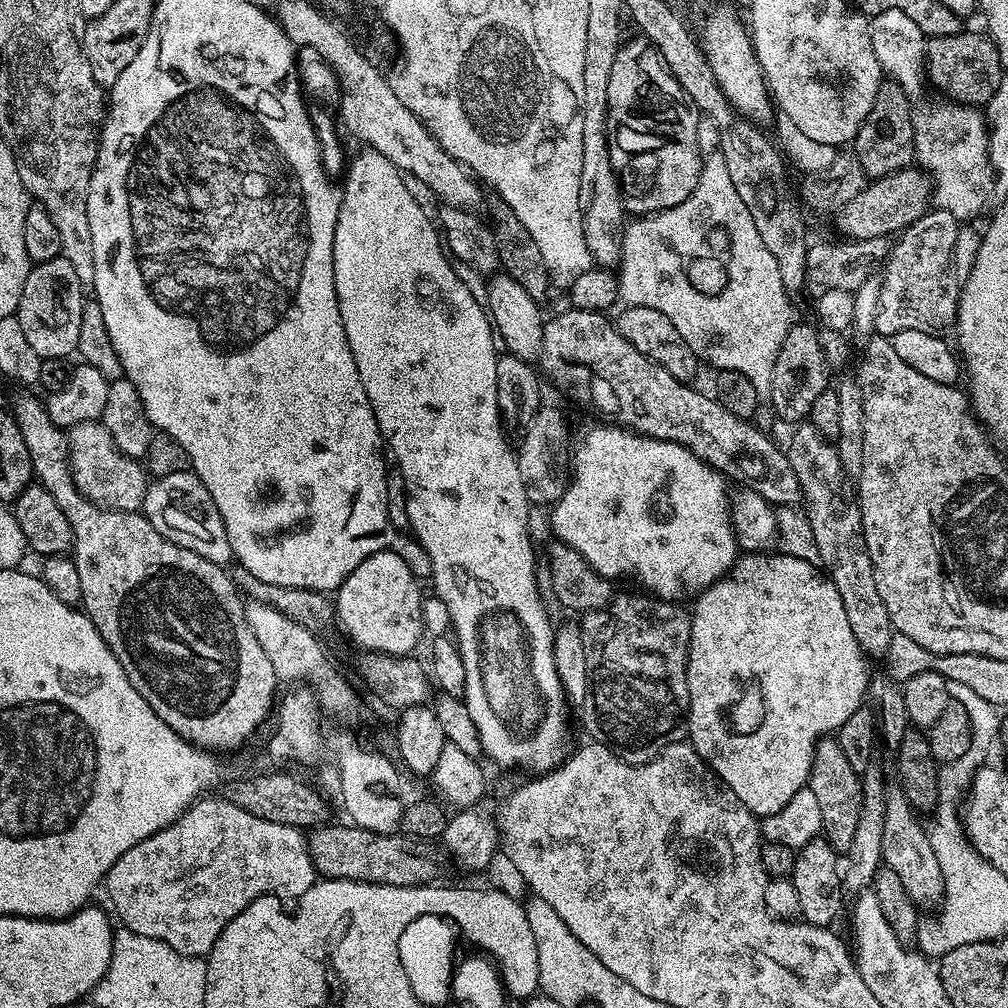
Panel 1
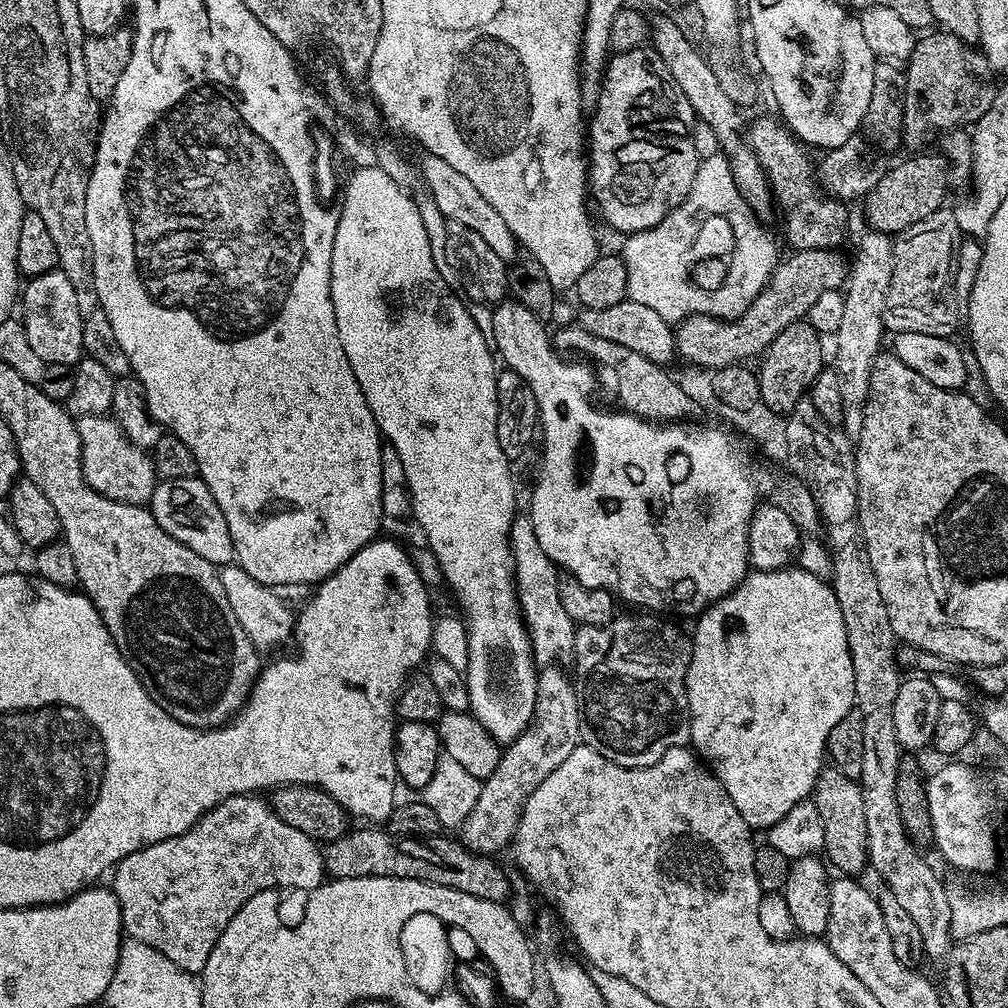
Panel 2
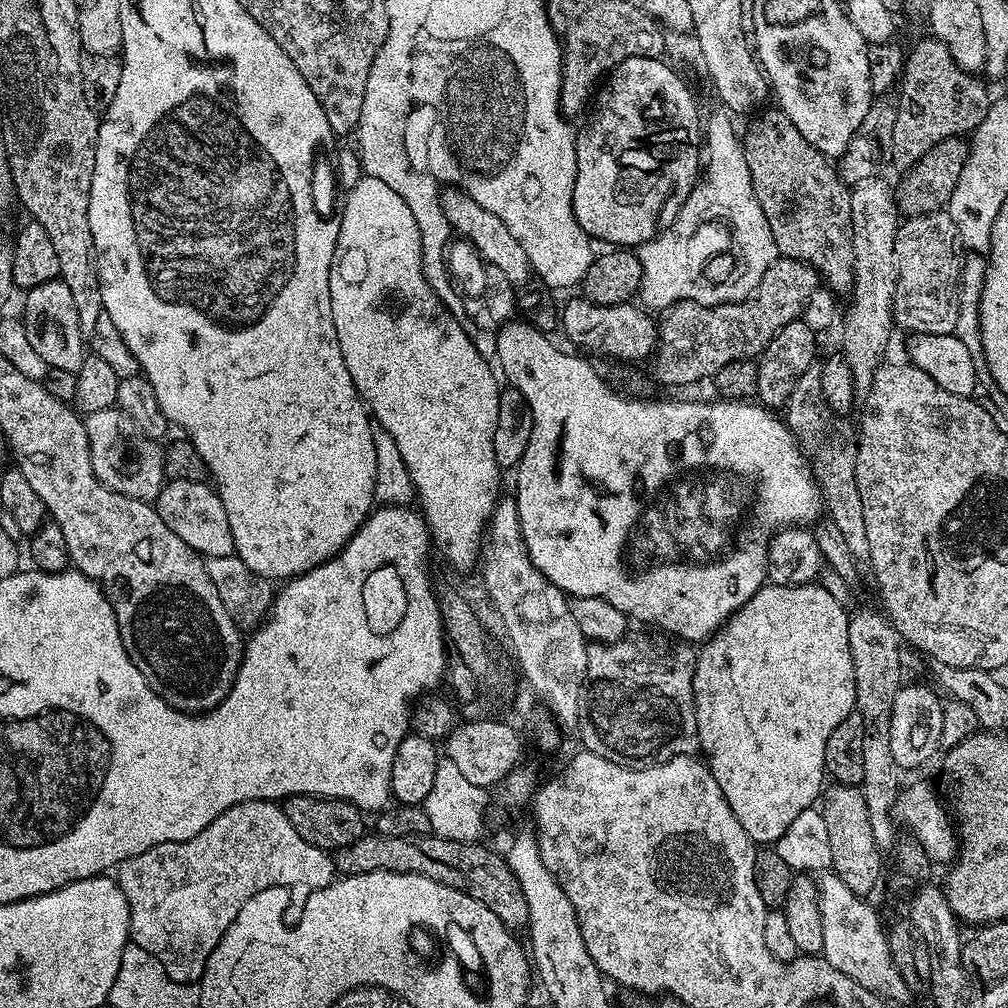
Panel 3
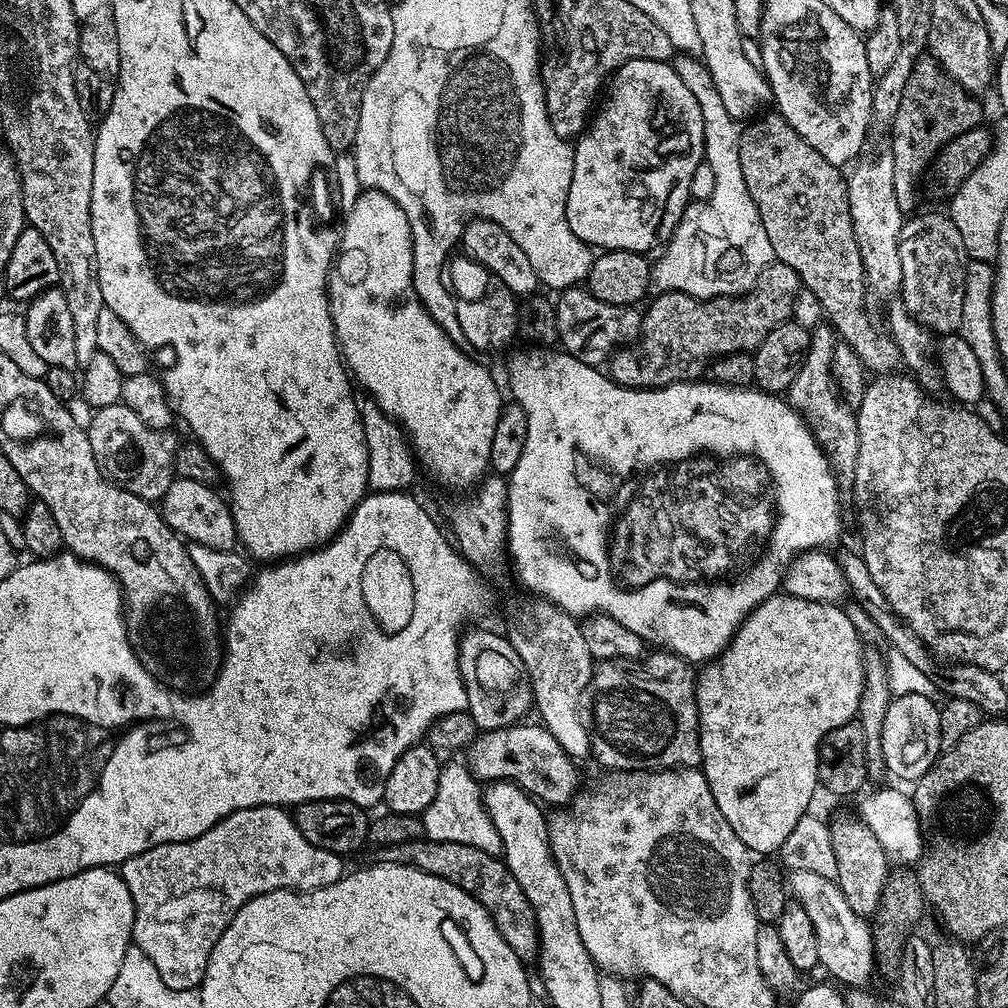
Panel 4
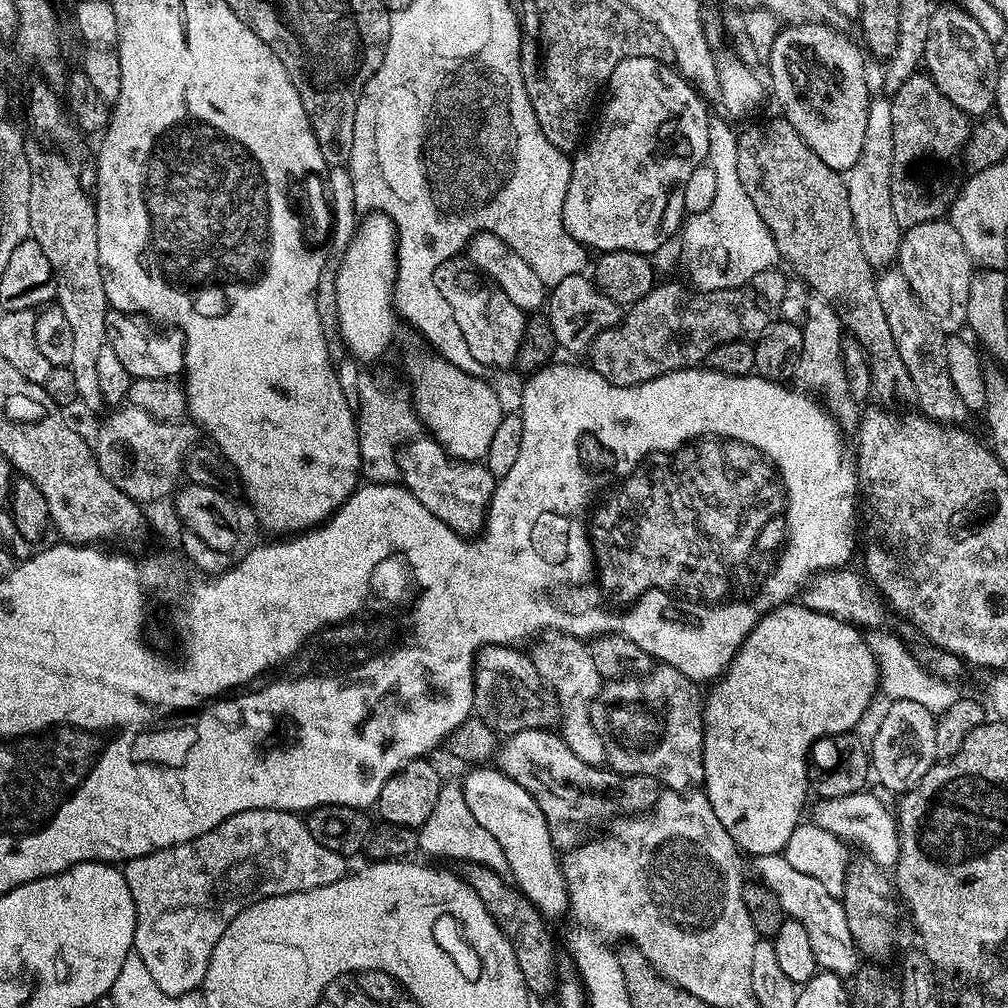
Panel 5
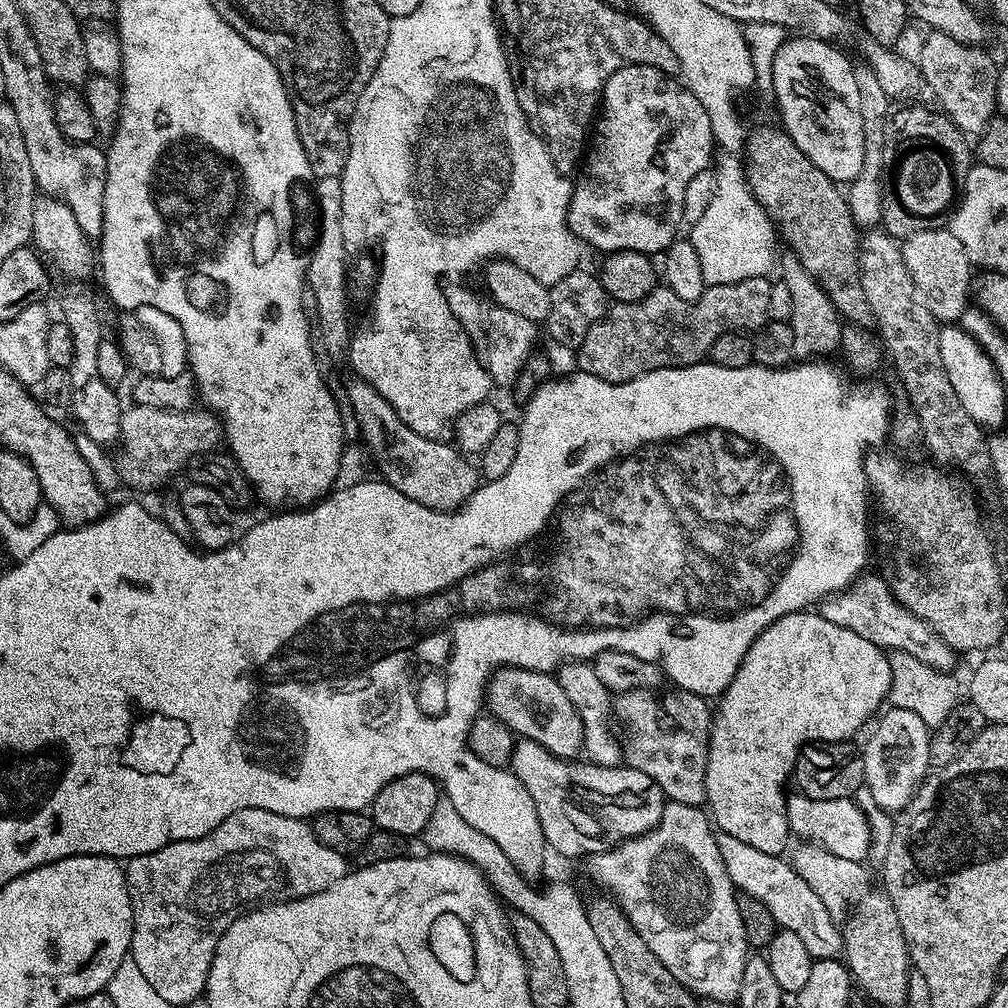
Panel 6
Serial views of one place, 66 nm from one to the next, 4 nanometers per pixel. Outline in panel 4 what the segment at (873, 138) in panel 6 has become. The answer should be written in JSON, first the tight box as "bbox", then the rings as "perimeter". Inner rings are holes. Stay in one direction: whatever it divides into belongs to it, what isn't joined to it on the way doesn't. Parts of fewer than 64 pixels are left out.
{"bbox":[847,150,906,297],"perimeter":[[[884,150],[881,156],[873,160],[863,160],[851,169],[852,176],[847,177],[847,183],[850,217],[853,218],[854,234],[857,235],[858,249],[861,251],[865,282],[873,297],[895,297],[902,282],[900,231],[906,212],[900,207],[898,194],[894,194],[894,162],[890,152]]]}

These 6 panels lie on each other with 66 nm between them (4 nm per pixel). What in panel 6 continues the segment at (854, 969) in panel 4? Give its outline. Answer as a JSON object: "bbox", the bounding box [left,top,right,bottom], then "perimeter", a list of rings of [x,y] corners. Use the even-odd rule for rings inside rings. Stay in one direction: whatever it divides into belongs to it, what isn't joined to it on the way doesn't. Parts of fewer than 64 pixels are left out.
{"bbox":[719,835,844,960],"perimeter":[[[721,835],[719,841],[726,874],[730,874],[730,882],[737,890],[766,905],[777,925],[785,932],[798,934],[813,958],[831,960],[841,955],[844,938],[837,921],[783,855],[762,854],[762,850],[754,850],[754,846],[746,846],[746,842],[726,835]]]}

